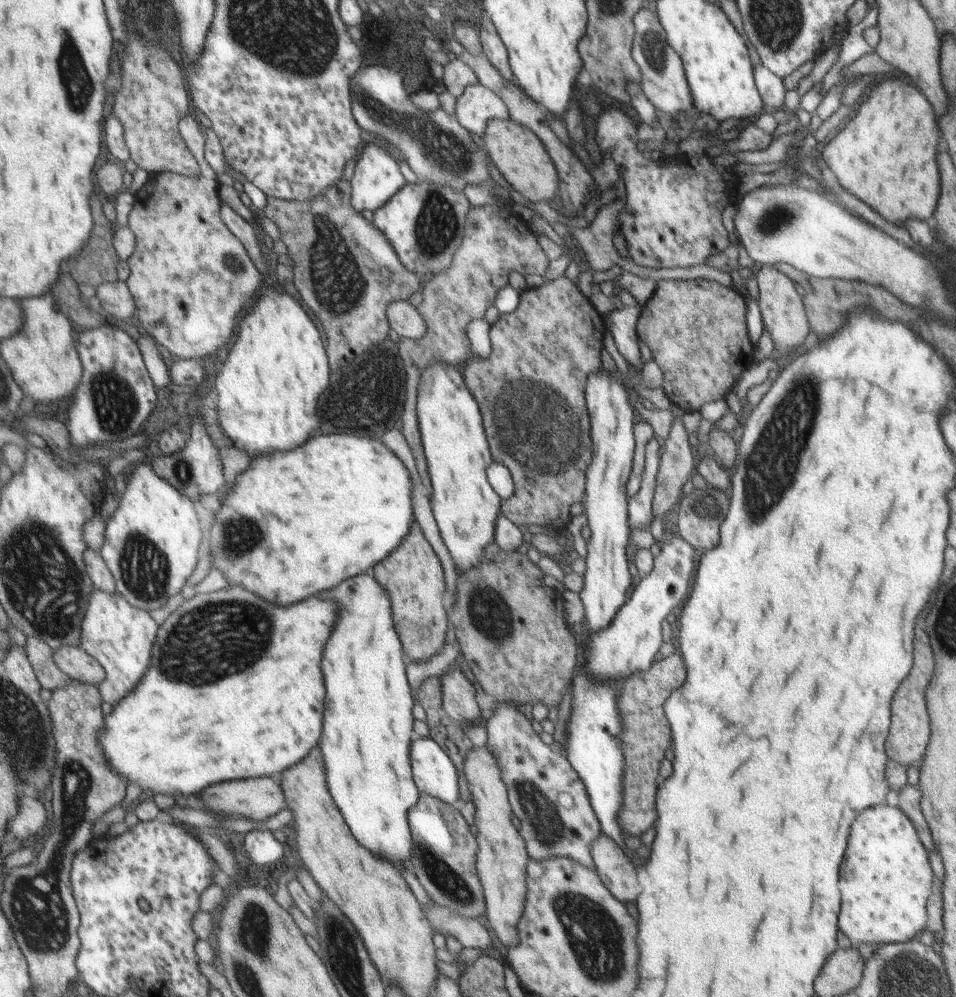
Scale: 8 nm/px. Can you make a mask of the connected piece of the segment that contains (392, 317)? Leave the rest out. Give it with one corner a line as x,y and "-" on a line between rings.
393,300
387,307
387,320
391,330
401,338
417,340
425,334
425,323
418,309
407,300

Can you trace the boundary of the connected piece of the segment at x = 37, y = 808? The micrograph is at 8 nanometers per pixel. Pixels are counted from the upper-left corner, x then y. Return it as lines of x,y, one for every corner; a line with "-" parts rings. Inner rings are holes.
27,794
21,796
21,808
15,820
11,820
11,824
7,826
9,830
13,830
13,834
19,840
29,840
37,834
43,832
47,824
47,808
41,800
31,798

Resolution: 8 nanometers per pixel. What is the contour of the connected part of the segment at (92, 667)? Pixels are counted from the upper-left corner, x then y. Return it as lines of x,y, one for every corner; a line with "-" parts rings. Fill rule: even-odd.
82,646
64,648
56,653
59,668
75,681
98,685
106,676
102,664

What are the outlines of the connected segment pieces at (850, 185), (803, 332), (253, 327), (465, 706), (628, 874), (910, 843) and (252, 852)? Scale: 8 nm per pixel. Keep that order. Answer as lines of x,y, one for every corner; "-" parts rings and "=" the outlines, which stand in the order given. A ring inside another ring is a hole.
887,76
871,88
869,96
860,99
855,115
821,147
822,160
841,188
875,208
889,222
903,222
905,218
927,220
933,214
931,210
939,196
939,168
935,162
939,134
929,102
915,88
908,79
=
762,265
753,277
757,283
759,295
757,304
763,326
769,332
775,350
785,355
791,349
799,346
801,342
805,342
805,336
809,334
799,294
795,292
791,280
785,278
783,272
775,270
772,265
=
278,283
274,286
263,284
261,287
253,308
245,312
239,324
237,340
214,381
218,422
234,445
245,450
251,458
279,450
295,450
307,444
307,440
321,430
317,404
319,396
331,384
333,367
328,350
325,350
328,343
323,342
321,330
315,326
307,310
=
458,665
451,666
448,674
439,676
441,683
441,706
443,714
458,723
481,719
479,708
475,704
475,690
463,678
=
600,832
590,845
593,868
606,888
617,900
631,902
639,894
639,884
635,878
635,870
631,862
625,858
619,844
615,844
607,834
=
894,804
867,808
855,828
851,828
851,844
847,844
847,864
843,864
843,916
839,916
839,930
847,936
851,946
902,943
925,930
927,898
931,894
933,872
927,852
919,842
911,821
=
253,830
244,836
242,848
252,864
271,866
285,856
285,846
269,830

